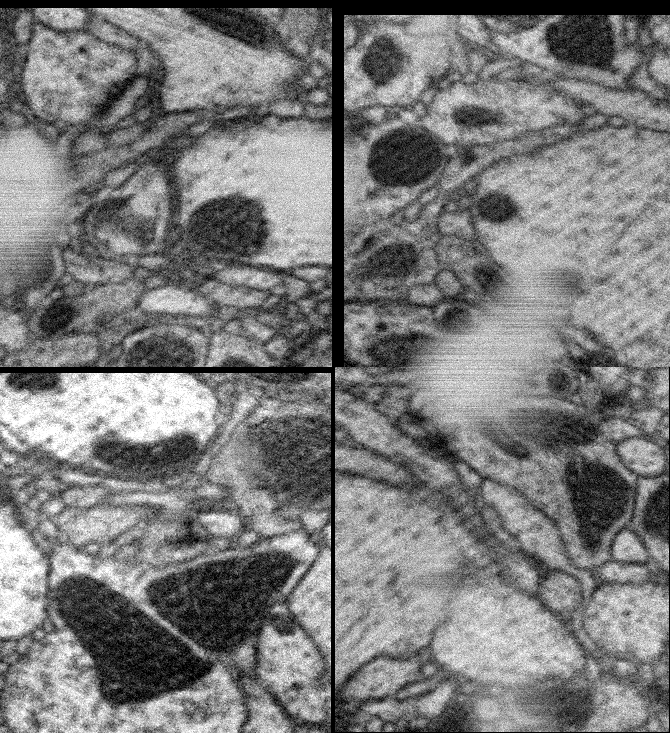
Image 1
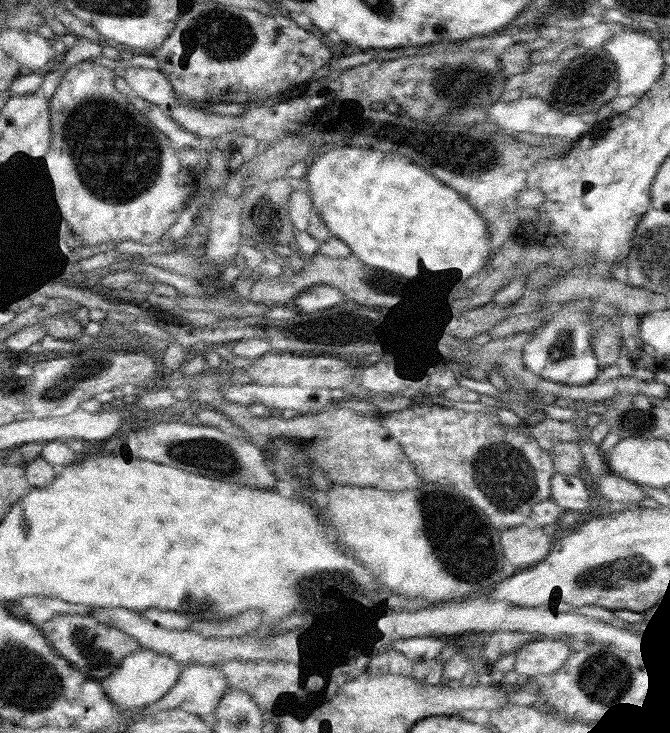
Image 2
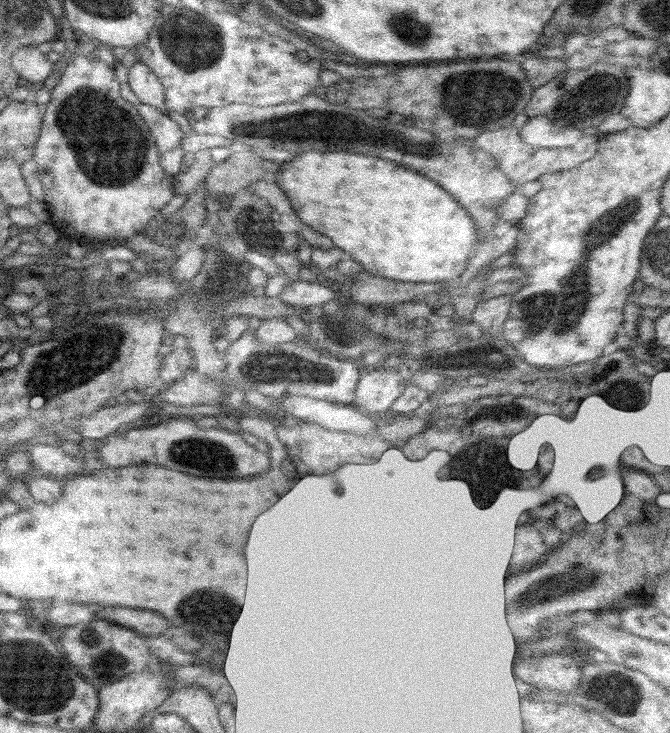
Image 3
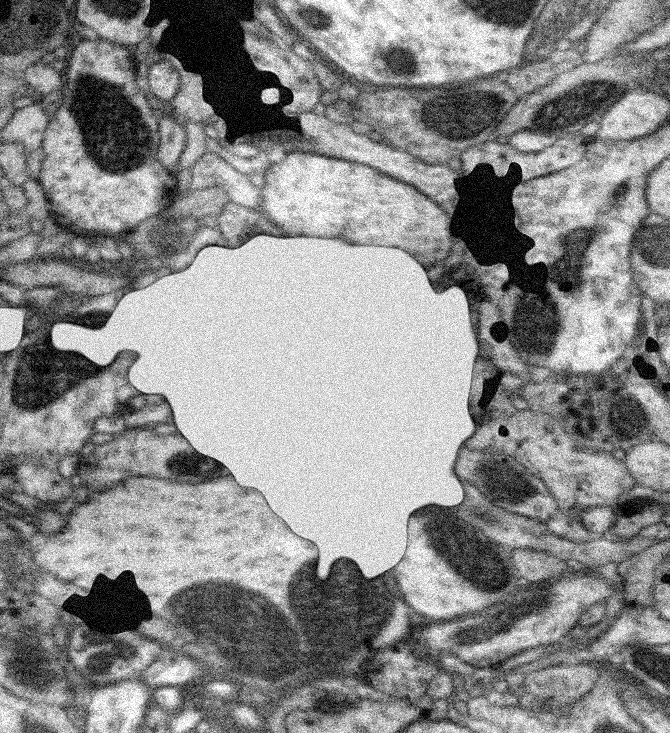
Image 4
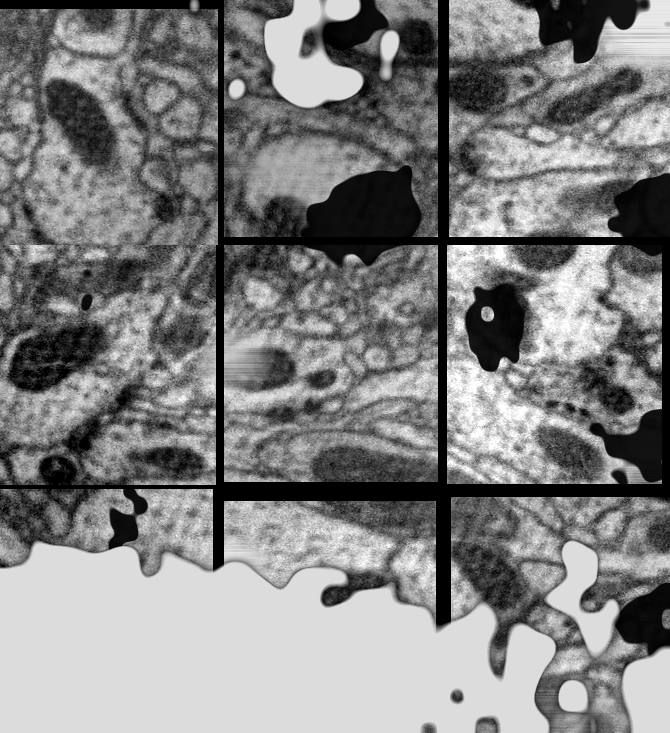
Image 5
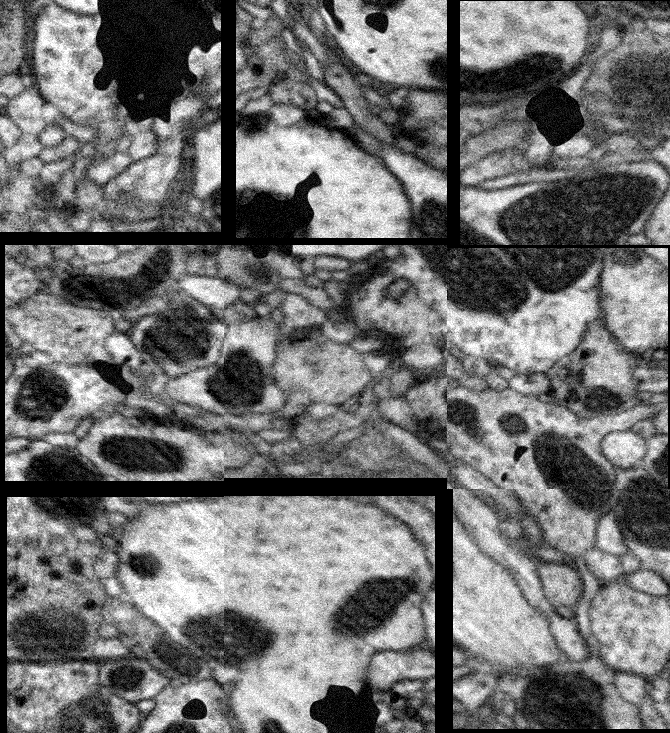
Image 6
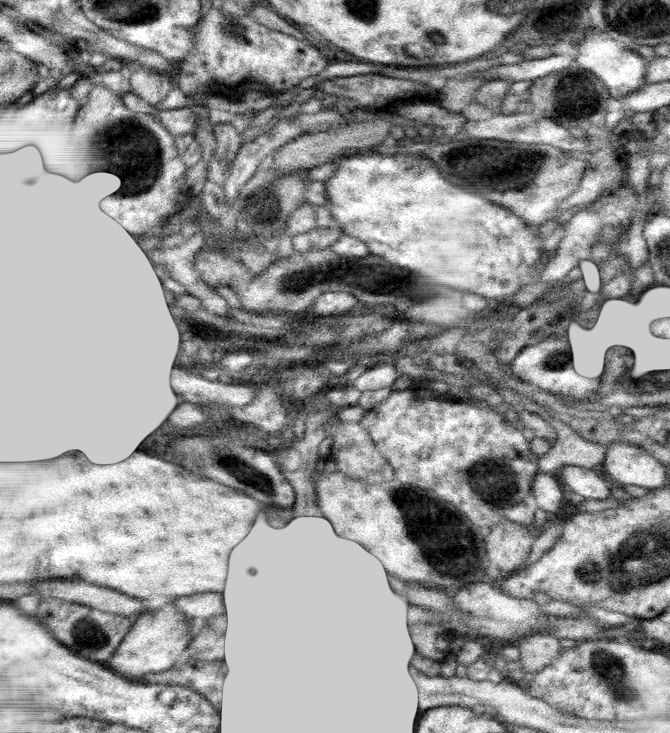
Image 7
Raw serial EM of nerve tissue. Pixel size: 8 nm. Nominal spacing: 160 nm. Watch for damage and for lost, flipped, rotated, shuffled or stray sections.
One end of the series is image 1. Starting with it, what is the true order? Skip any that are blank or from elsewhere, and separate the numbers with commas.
1, 6, 5, 4, 3, 2, 7

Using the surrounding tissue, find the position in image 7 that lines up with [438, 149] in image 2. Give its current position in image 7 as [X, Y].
[448, 162]

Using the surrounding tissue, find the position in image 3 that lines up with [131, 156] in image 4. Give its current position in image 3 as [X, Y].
[123, 159]

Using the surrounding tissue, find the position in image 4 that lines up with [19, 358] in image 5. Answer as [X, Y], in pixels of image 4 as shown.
[20, 369]

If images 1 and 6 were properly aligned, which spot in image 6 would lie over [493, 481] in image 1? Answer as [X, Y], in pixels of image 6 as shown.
[479, 482]

